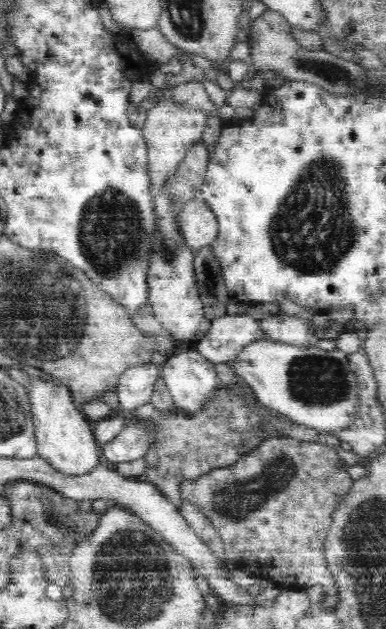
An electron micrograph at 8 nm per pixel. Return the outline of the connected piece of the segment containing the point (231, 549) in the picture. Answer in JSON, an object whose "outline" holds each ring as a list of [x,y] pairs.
{"outline":[[[272,436],[234,464],[207,470],[198,478],[184,478],[179,482],[179,494],[220,533],[226,547],[226,565],[252,573],[256,578],[265,578],[283,592],[318,584],[326,587],[334,581],[326,565],[323,547],[332,525],[332,513],[339,509],[338,505],[356,483],[348,474],[350,467],[322,438],[319,442]]]}

